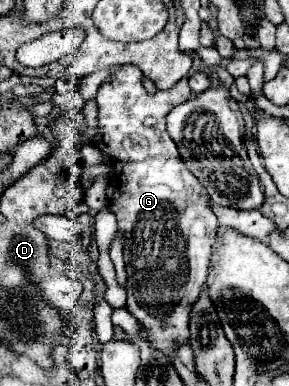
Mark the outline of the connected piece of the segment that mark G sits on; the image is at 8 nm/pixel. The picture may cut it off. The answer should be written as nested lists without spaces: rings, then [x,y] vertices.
[[[123,65],[108,84],[102,84],[98,102],[98,134],[92,142],[102,154],[114,158],[110,184],[114,196],[110,210],[118,218],[128,270],[126,308],[140,320],[164,354],[190,336],[190,308],[206,284],[218,220],[196,176],[184,168],[174,140],[166,132],[168,112],[192,96],[188,76],[170,90],[148,94],[139,68]]]

